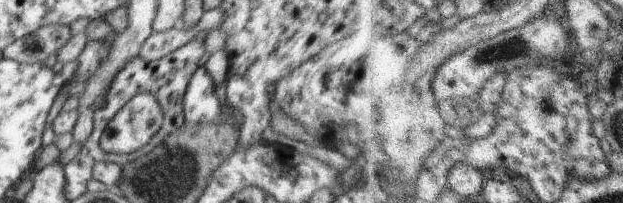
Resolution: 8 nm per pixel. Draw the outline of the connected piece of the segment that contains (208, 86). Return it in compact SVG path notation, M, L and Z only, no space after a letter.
M204 66L194 70L183 97L185 121L210 124L220 117L220 101L215 86Z

